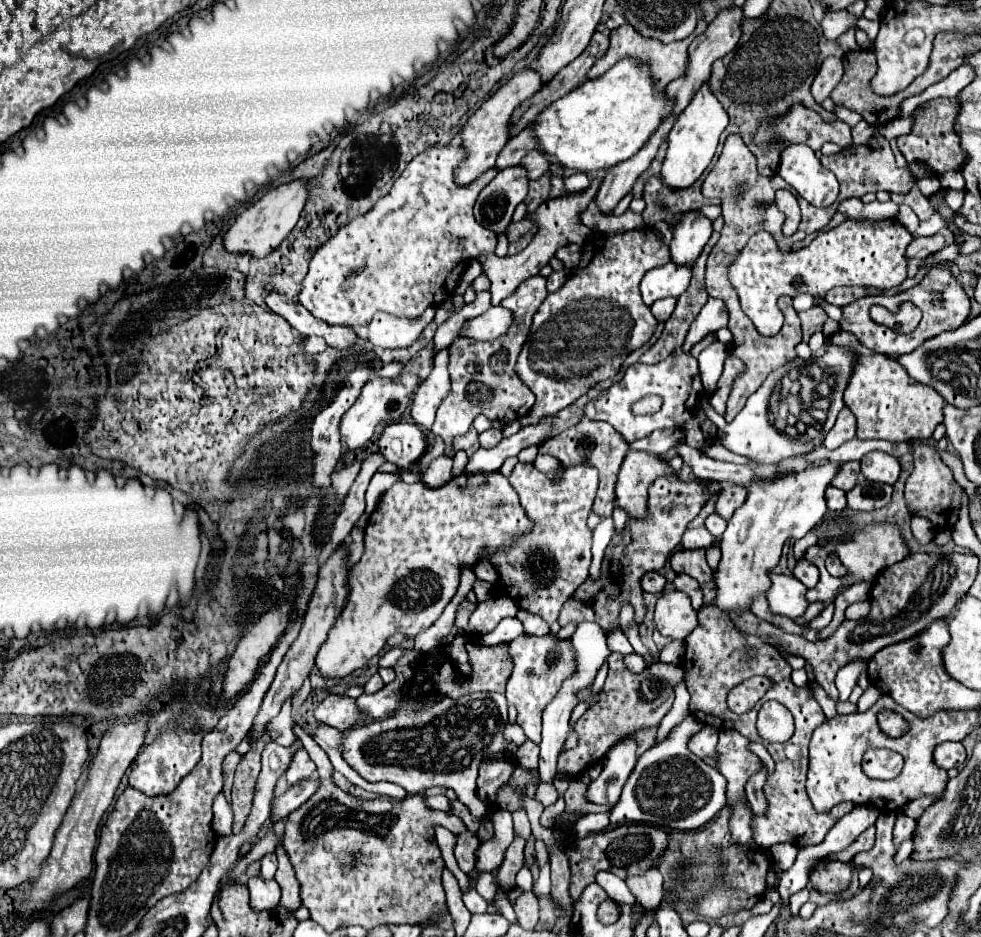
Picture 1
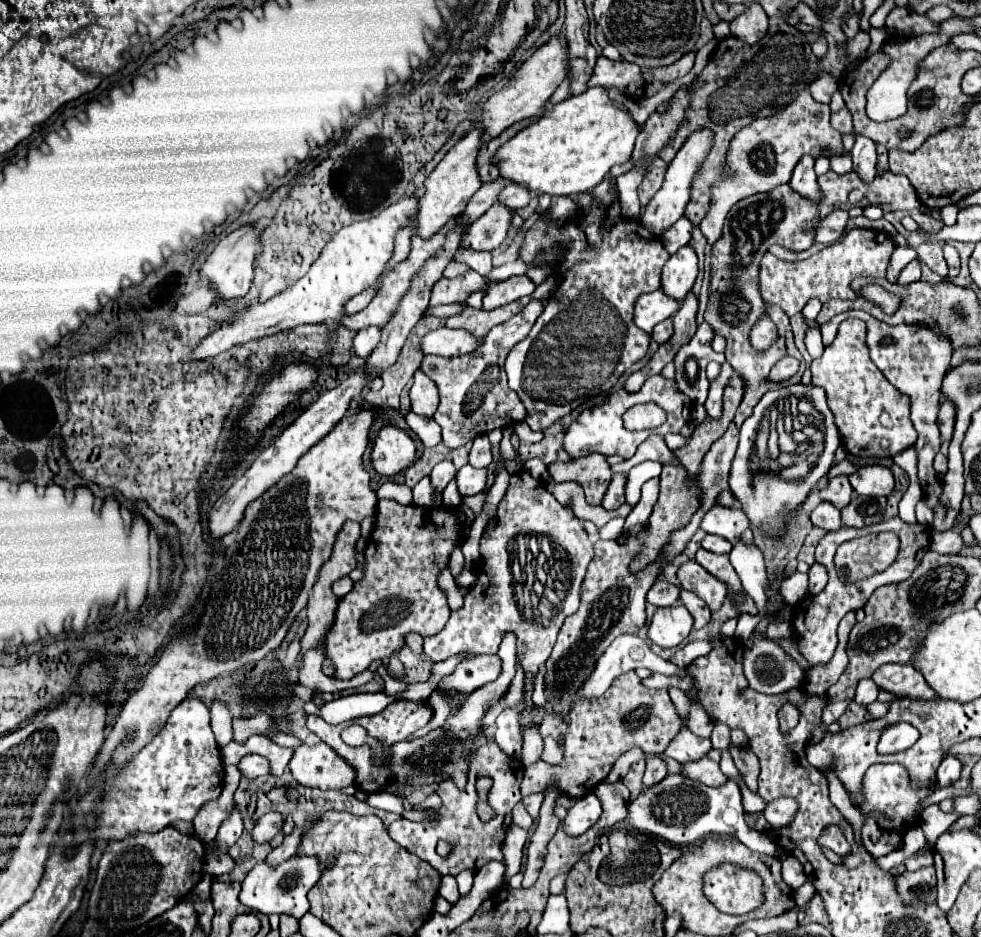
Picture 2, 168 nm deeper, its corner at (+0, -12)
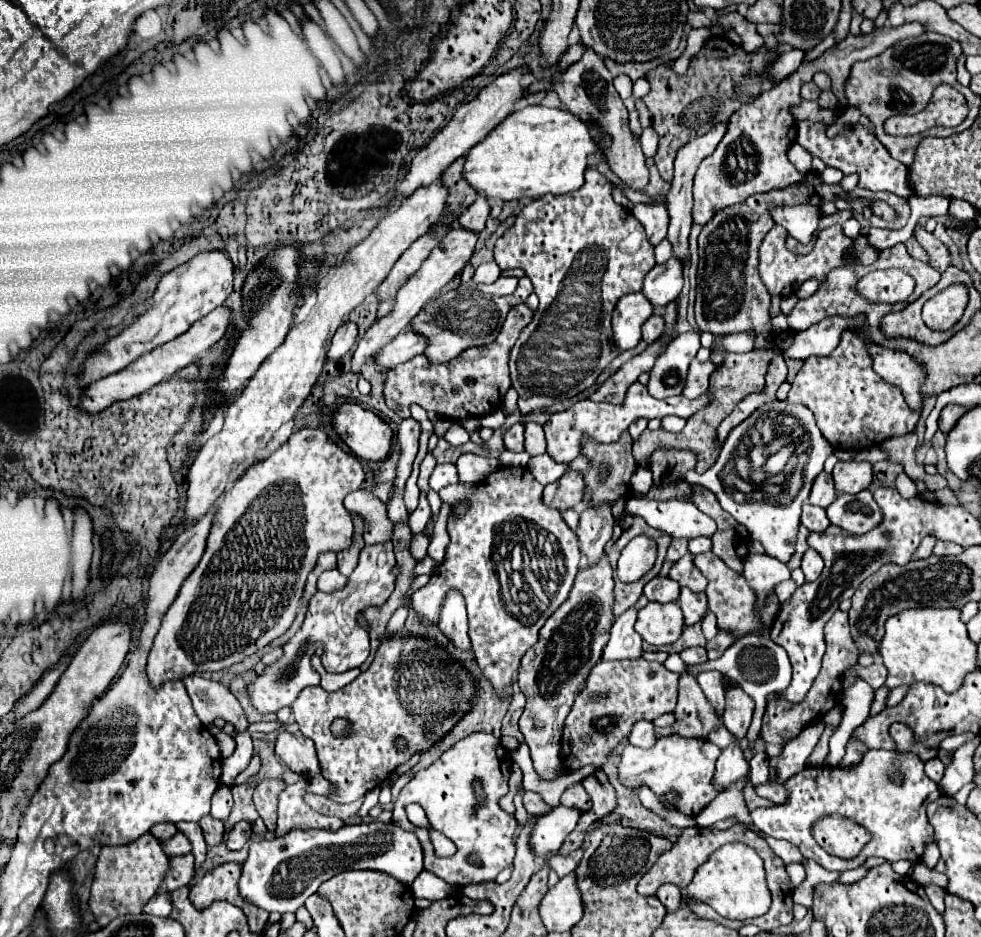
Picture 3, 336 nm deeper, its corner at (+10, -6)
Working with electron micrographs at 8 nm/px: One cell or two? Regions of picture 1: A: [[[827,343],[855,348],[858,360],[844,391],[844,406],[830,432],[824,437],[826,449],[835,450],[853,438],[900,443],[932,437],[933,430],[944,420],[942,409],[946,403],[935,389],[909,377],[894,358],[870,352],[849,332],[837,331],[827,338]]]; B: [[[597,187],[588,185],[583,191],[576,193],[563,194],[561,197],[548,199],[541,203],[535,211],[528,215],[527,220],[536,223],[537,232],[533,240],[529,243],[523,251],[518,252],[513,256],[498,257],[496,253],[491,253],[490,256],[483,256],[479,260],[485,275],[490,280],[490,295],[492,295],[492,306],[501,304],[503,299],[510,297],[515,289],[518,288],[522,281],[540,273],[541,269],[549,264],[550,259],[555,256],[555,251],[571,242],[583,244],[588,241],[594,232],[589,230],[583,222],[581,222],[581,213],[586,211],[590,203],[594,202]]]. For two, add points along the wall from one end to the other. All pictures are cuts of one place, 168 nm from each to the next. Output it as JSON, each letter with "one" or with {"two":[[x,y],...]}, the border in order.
{"A":{"two":[[844,406],[847,407],[855,418],[856,437]]},"B":"one"}

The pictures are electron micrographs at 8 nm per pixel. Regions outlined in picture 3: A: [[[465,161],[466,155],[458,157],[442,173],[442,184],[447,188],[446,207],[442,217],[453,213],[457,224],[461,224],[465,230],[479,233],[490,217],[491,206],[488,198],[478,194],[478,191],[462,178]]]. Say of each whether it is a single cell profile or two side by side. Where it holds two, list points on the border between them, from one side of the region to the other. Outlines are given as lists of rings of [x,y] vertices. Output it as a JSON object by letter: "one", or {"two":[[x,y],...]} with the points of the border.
{"A":{"two":[[478,194],[467,207],[455,219]]}}

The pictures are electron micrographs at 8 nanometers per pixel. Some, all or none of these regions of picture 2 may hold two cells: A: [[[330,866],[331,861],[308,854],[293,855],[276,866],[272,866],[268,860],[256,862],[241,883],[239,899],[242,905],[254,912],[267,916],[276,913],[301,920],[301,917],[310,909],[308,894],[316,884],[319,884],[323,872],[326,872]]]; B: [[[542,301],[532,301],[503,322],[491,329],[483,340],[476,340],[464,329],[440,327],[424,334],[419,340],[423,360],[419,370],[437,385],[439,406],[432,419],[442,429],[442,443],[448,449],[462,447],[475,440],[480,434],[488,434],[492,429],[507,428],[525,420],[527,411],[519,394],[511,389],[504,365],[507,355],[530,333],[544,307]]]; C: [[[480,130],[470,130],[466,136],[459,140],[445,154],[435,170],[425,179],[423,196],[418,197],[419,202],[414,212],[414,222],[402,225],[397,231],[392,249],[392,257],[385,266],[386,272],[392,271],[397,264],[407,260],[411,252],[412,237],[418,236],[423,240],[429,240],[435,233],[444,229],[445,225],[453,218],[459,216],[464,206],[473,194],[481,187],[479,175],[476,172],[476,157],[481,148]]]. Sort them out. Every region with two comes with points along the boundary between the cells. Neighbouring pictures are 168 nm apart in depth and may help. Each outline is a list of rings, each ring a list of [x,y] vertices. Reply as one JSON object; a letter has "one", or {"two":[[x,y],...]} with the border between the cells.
{"A":"one","B":{"two":[[482,340],[471,352],[466,354],[448,357],[438,355],[424,356]]},"C":"one"}

